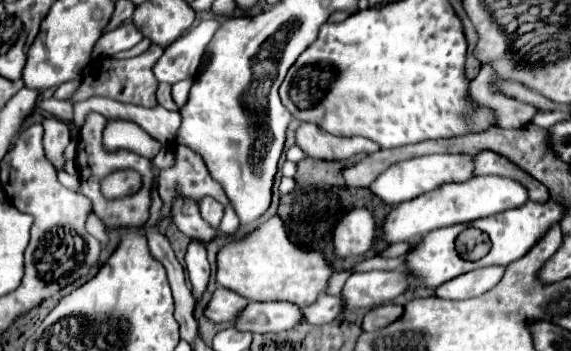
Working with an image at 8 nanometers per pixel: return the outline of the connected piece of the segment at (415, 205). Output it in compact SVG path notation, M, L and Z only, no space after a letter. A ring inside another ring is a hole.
M476 176L468 182L460 184L444 184L432 192L426 192L414 200L398 204L386 218L384 224L384 240L394 244L400 240L414 240L424 236L430 230L452 226L458 222L472 222L484 216L492 216L510 208L518 208L528 200L528 188L524 188L518 180L502 178L502 176Z

